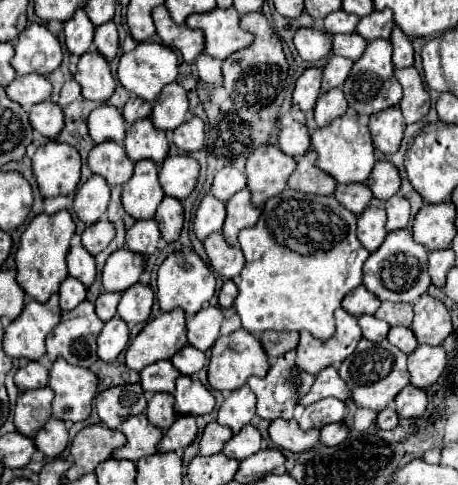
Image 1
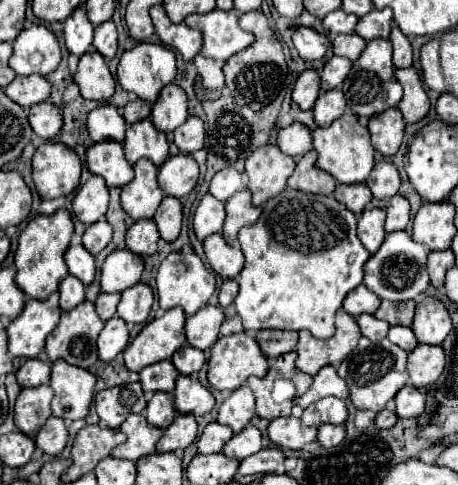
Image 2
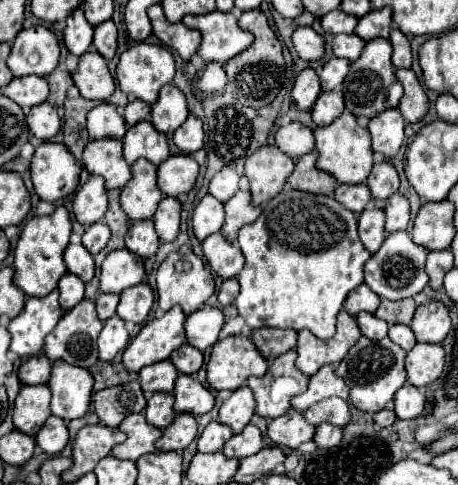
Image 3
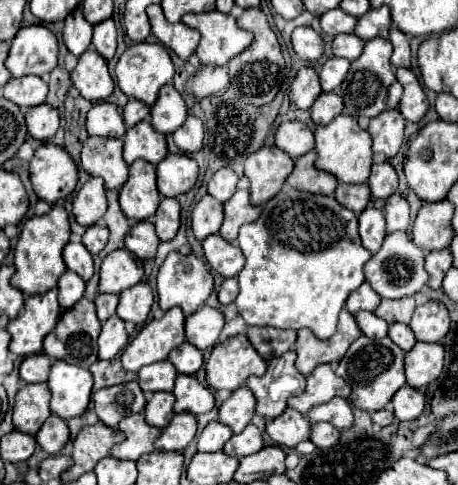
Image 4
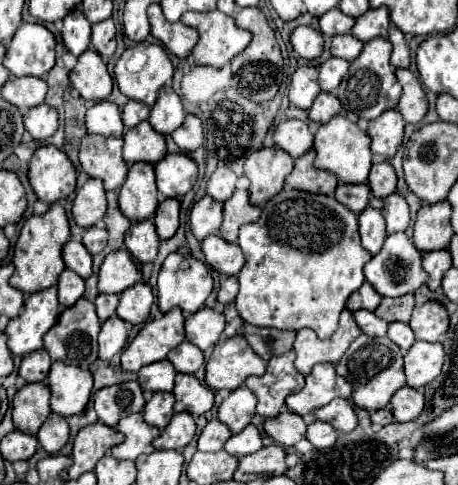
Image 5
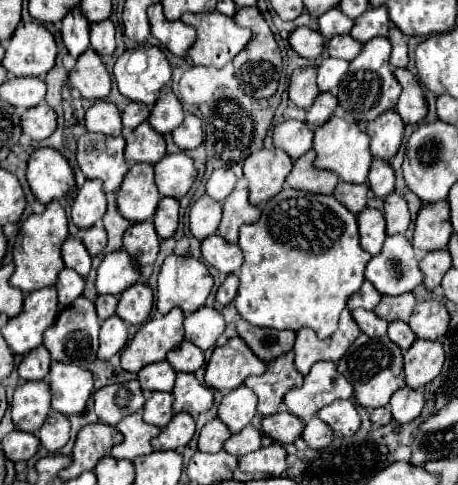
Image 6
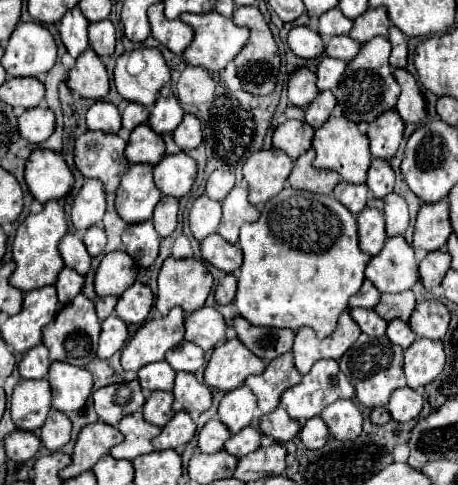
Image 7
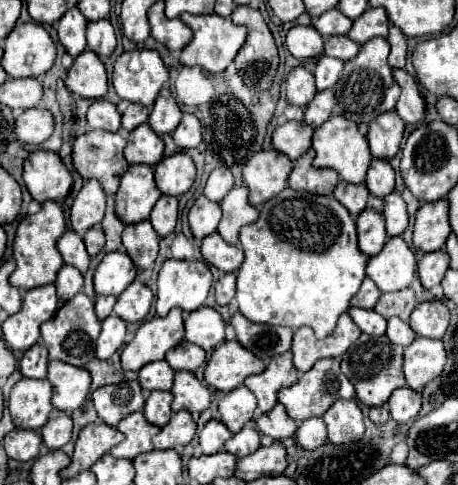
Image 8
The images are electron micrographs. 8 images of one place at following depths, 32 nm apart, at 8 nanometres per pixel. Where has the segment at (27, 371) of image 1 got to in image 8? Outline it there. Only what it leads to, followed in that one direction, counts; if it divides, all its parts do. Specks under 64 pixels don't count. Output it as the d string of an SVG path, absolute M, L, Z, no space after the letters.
M34 344L20 360L20 372L26 378L46 378L46 368L48 368L48 350L44 348L44 344Z

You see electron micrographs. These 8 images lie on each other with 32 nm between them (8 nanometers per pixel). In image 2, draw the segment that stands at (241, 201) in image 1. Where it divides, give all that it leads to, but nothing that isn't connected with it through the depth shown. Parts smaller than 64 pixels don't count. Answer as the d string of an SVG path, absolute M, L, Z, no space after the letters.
M240 190L226 202L226 222L222 228L222 236L228 244L236 244L238 232L244 226L252 226L260 216L260 208L250 202L250 192Z

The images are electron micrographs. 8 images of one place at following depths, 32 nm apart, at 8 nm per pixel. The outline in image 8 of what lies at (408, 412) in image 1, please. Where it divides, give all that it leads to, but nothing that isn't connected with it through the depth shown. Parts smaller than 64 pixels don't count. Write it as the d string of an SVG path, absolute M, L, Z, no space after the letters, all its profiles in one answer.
M398 388L396 392L392 392L388 400L388 408L390 408L390 416L396 422L400 424L410 422L418 416L422 408L422 394L412 388Z

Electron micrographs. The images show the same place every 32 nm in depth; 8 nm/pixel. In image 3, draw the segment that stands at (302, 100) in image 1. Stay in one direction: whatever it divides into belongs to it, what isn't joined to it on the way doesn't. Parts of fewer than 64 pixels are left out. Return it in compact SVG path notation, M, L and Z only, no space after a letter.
M306 68L298 74L292 88L292 102L300 110L310 110L320 94L320 78L312 68Z

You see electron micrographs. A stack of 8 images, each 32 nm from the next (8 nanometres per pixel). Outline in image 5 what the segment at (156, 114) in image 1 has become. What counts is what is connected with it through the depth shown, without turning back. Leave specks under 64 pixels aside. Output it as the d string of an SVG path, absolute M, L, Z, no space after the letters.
M172 86L160 88L158 100L154 104L154 114L150 114L150 124L160 134L172 134L184 122L184 104L182 98L174 92Z

